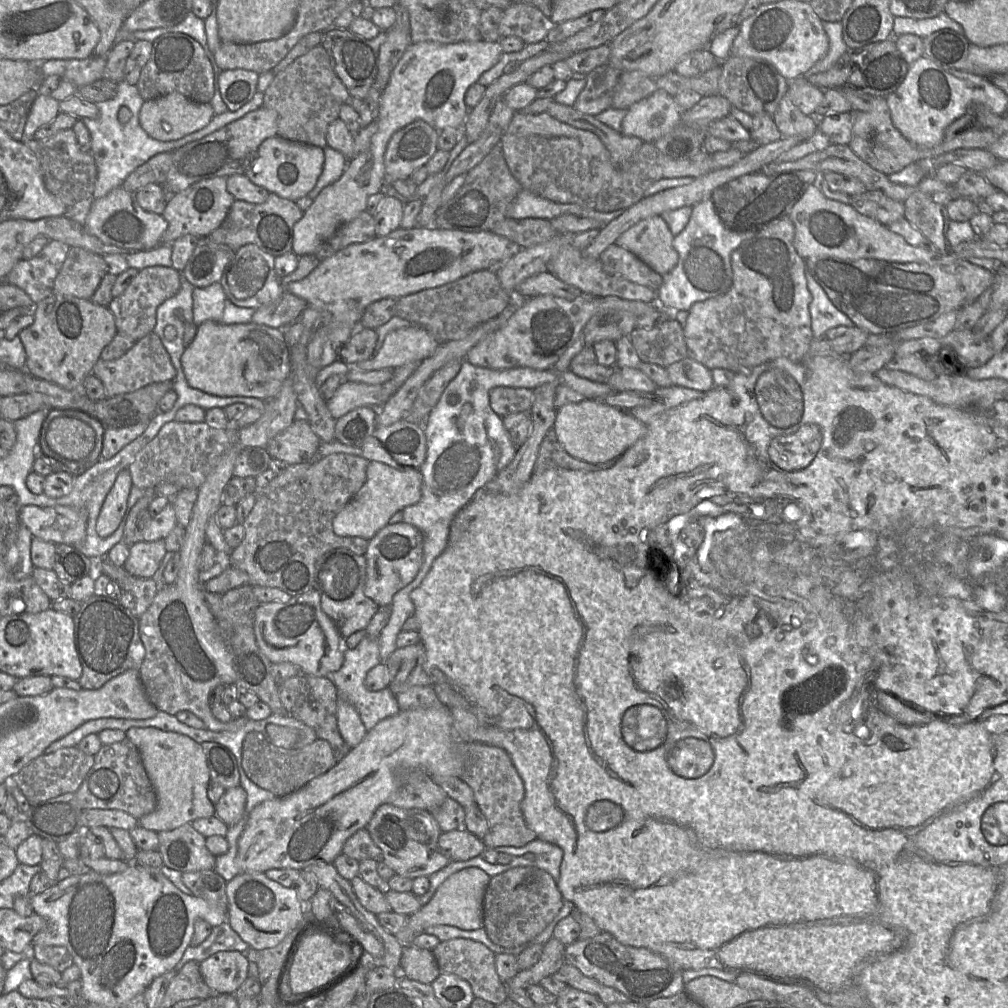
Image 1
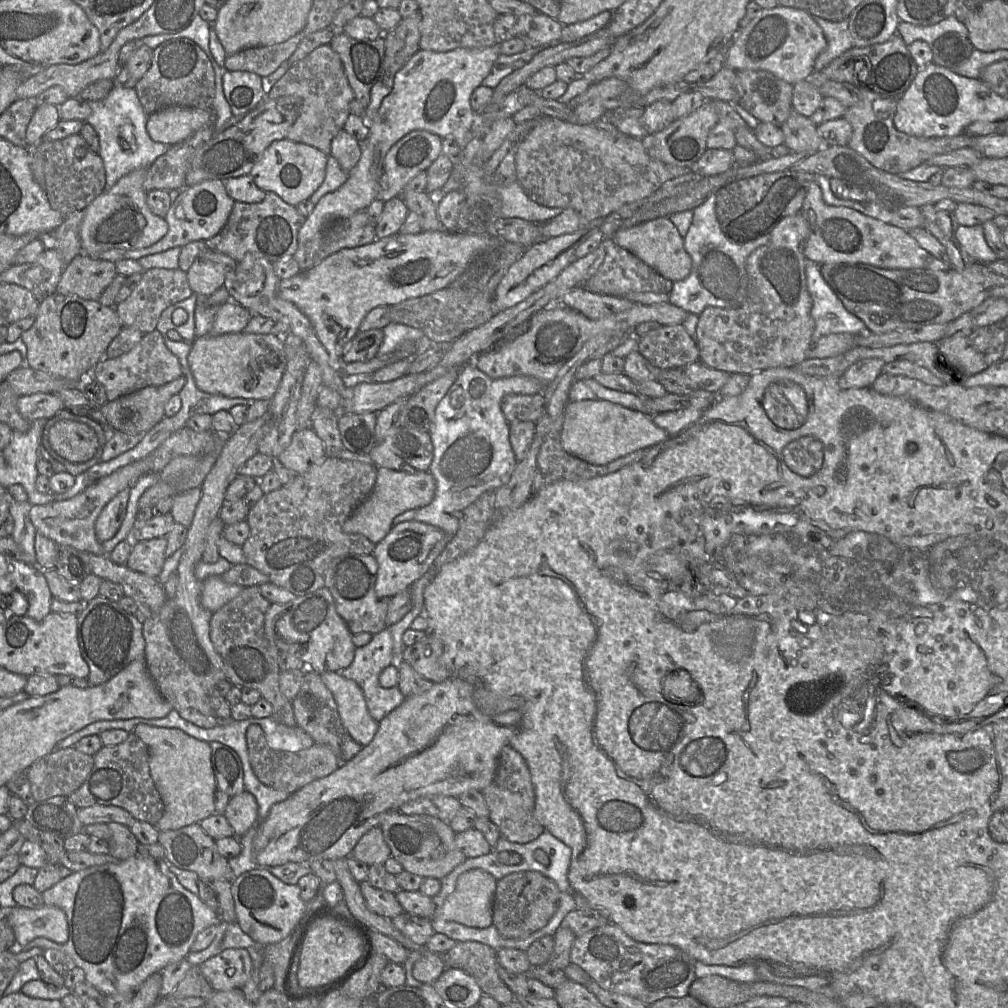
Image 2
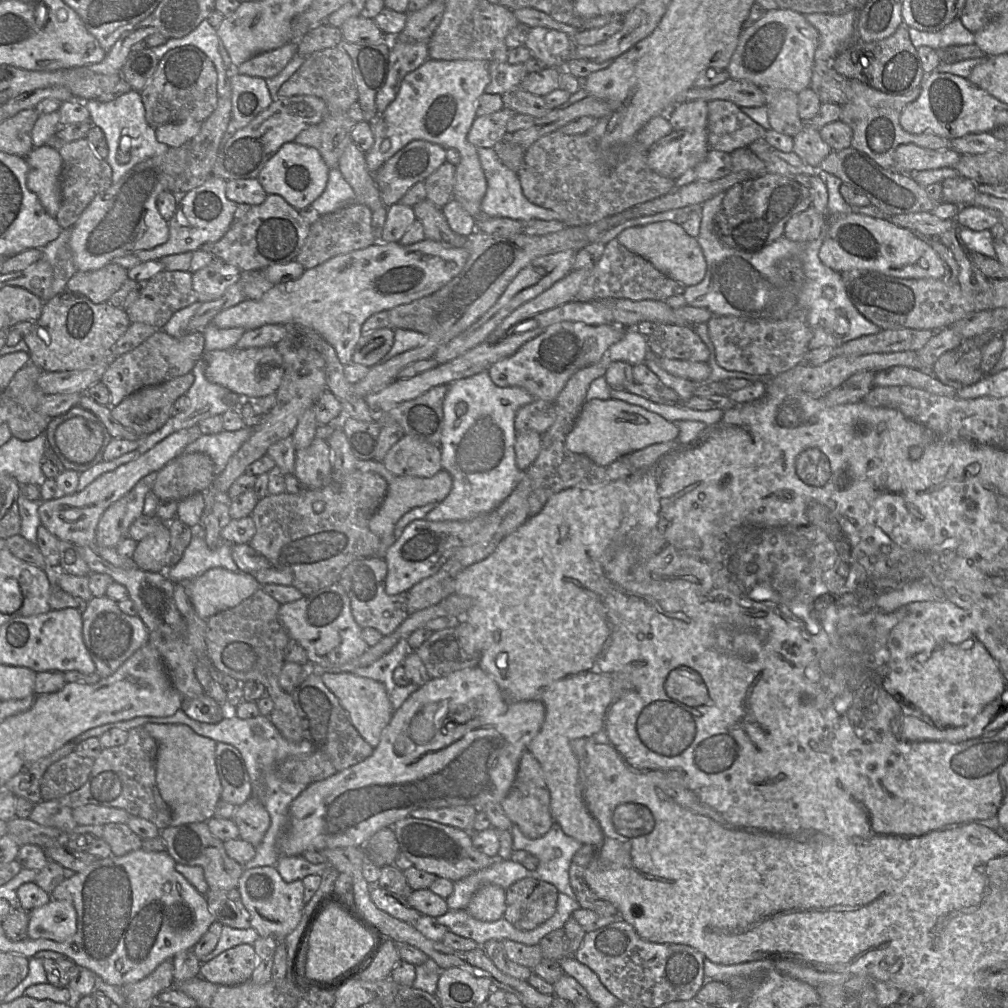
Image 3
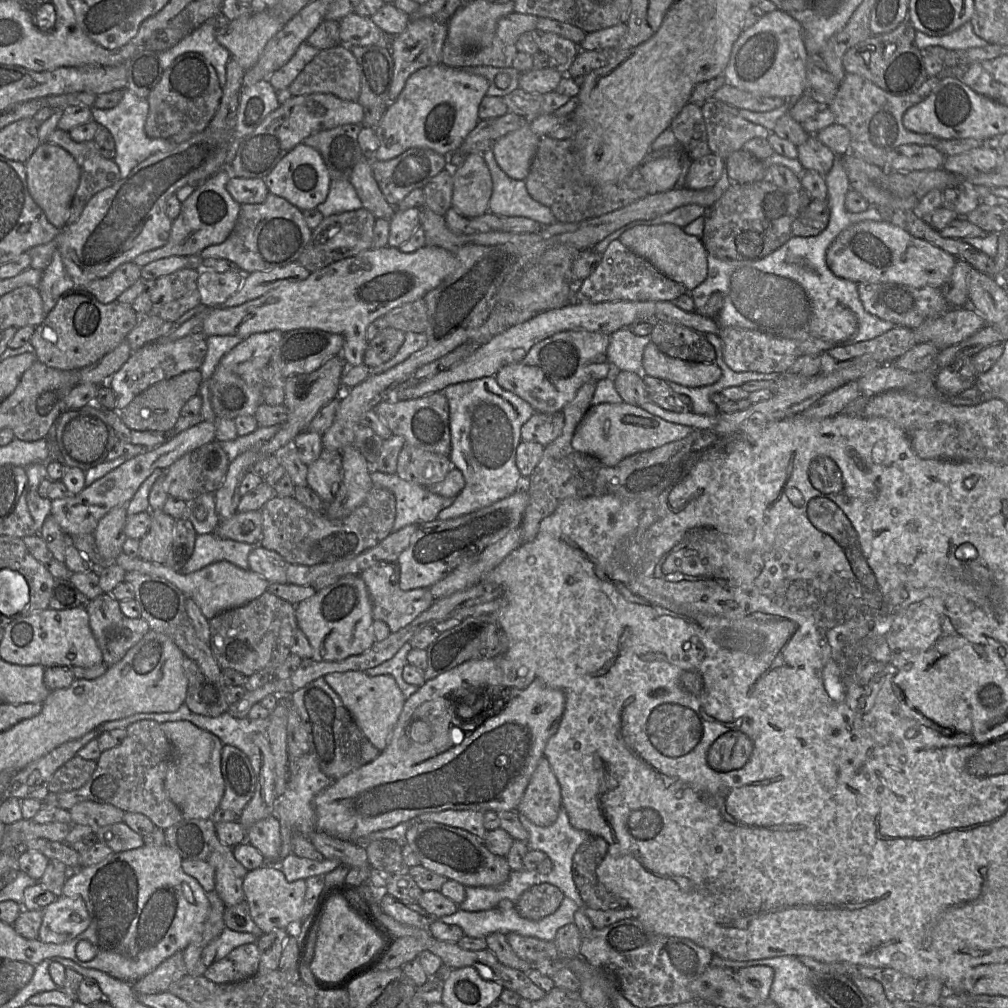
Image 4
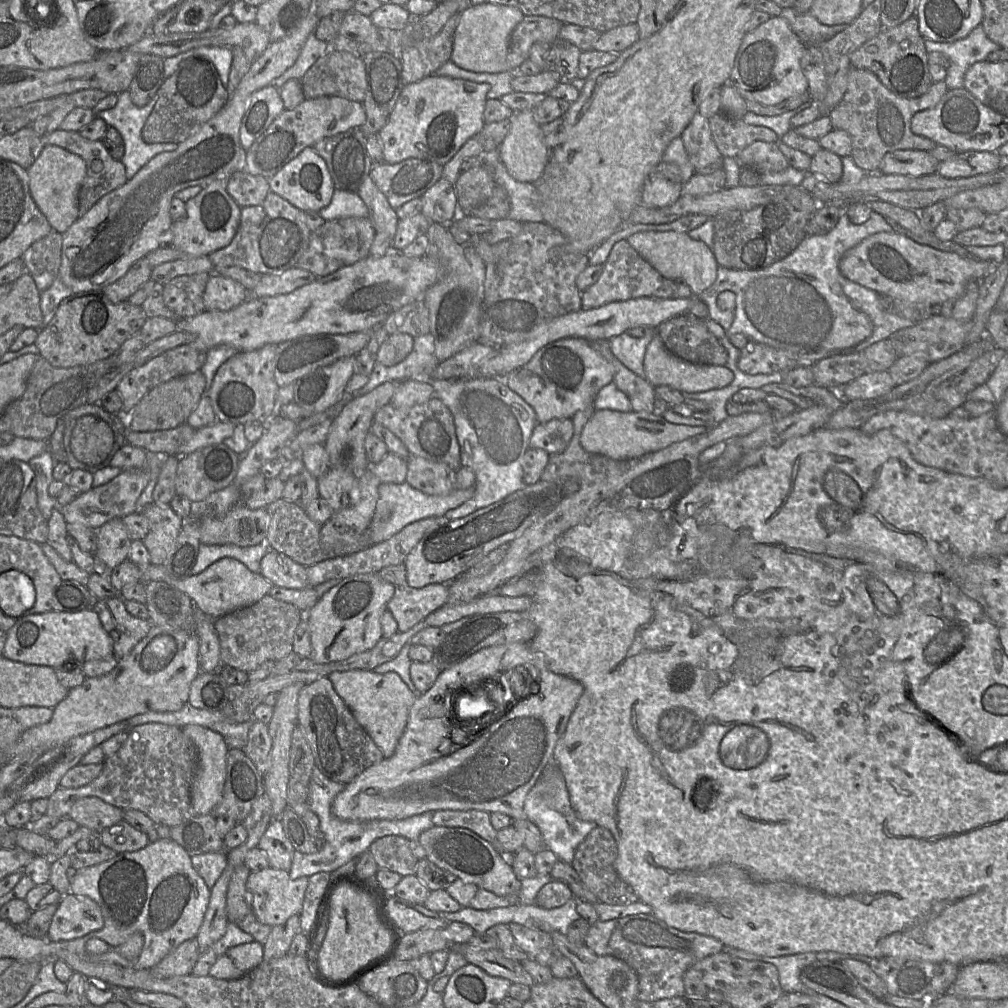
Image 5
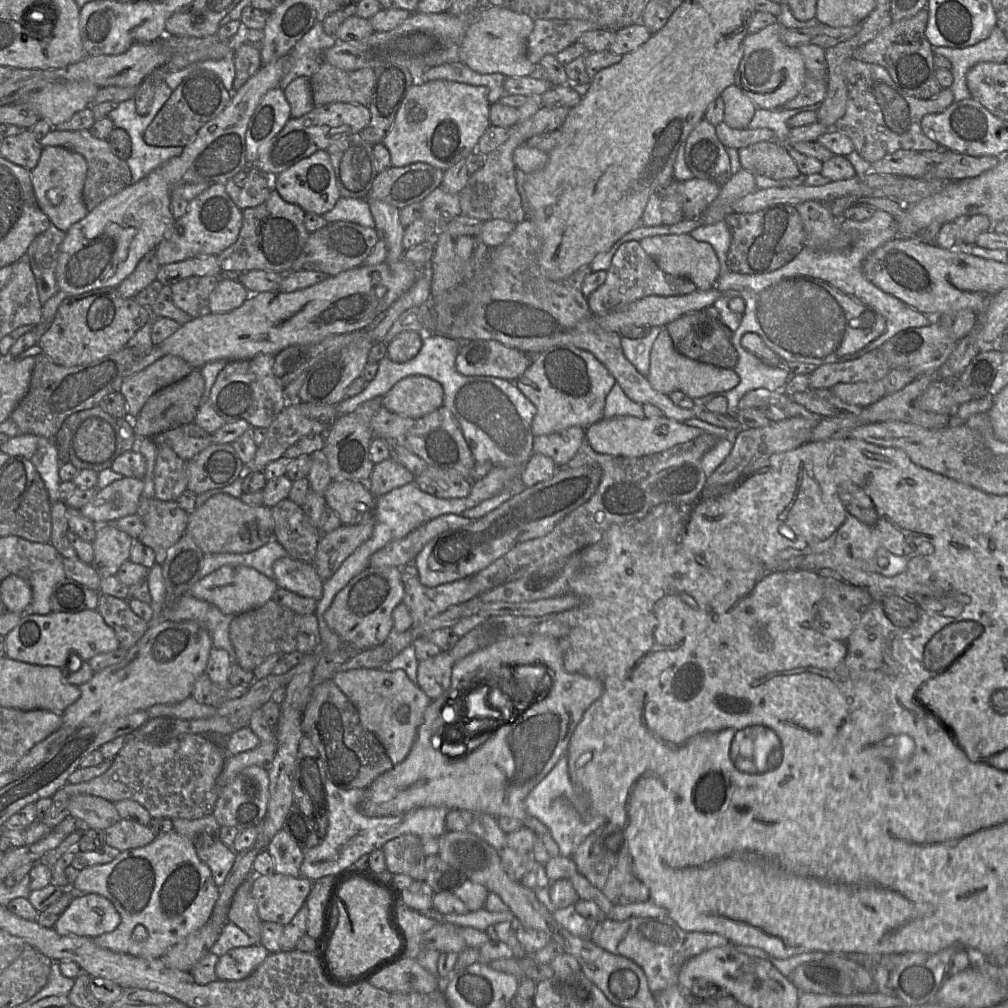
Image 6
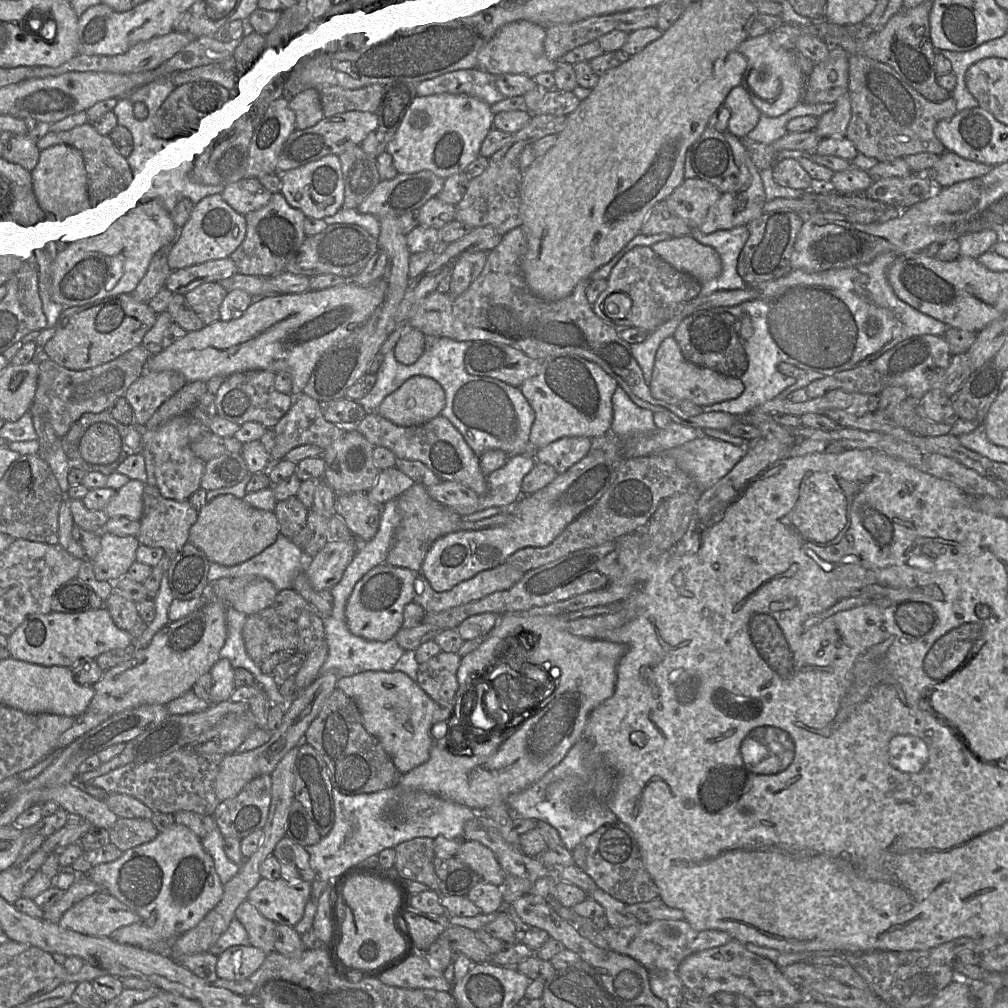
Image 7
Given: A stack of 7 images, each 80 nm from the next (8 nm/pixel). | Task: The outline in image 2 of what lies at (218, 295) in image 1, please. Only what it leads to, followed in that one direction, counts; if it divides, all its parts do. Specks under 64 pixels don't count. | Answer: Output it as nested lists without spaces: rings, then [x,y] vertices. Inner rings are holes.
[[[197,296],[195,308],[195,335],[197,337],[242,332],[253,315],[233,300],[219,307],[213,307],[206,303],[207,298]]]

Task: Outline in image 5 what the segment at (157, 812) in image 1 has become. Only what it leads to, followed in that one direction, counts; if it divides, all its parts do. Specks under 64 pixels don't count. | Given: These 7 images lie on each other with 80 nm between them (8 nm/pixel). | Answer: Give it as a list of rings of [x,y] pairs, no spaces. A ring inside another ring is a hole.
[[[188,724],[181,727],[182,732],[194,743],[197,749],[197,763],[191,783],[191,804],[196,816],[213,815],[213,810],[222,800],[229,751],[222,735],[206,727]]]

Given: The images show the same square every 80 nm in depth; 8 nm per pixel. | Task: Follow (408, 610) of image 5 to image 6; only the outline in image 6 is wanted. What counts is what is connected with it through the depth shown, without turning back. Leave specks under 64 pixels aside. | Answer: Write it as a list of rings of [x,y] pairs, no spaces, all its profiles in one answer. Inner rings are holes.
[[[413,563],[400,570],[404,586],[402,604],[409,610],[413,626],[419,626],[449,607],[482,594],[473,585],[471,576],[436,587],[426,587],[420,582]]]

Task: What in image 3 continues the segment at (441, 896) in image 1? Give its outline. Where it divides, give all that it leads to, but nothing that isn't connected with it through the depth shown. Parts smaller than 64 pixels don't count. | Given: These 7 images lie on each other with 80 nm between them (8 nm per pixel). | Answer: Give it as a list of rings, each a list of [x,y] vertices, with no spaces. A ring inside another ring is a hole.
[[[489,884],[480,888],[471,898],[466,911],[473,918],[494,922],[501,918],[506,910],[506,893],[499,885]]]

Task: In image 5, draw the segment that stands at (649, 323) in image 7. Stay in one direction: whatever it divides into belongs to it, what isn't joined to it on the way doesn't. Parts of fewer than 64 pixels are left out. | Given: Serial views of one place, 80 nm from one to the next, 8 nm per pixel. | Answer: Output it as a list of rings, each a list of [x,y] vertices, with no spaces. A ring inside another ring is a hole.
[[[624,239],[614,244],[597,282],[581,292],[581,302],[582,308],[591,309],[610,302],[640,297],[678,299],[689,298],[692,295],[692,290],[686,283],[668,279],[661,275]]]

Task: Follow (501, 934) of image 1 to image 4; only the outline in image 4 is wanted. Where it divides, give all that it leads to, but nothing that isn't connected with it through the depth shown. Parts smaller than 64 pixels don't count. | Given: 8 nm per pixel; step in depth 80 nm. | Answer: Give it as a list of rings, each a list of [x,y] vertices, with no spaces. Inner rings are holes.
[[[542,883],[527,889],[514,906],[523,918],[538,921],[553,914],[564,897],[564,893],[557,886]]]

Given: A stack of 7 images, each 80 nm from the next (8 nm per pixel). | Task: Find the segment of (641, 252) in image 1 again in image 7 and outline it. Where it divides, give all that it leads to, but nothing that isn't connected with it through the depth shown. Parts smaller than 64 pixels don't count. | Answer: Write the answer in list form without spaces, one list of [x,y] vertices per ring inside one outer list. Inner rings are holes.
[[[691,233],[659,241],[651,248],[676,270],[691,275],[701,284],[718,277],[722,271],[717,251],[698,242]]]

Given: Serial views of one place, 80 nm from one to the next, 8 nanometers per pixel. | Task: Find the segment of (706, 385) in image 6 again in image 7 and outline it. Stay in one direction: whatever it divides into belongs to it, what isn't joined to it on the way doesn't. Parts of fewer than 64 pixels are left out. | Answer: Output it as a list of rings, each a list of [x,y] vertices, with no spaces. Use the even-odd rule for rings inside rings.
[[[673,335],[666,337],[657,349],[649,387],[651,395],[656,399],[677,406],[681,401],[689,400],[700,407],[735,399],[744,391],[740,378],[726,376],[688,361]]]

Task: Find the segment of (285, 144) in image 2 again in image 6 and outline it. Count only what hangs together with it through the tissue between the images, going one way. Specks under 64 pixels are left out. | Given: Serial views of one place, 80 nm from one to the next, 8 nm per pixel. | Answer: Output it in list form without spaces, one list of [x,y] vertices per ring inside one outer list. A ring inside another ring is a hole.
[[[318,150],[311,156],[280,172],[273,178],[272,185],[284,201],[300,206],[306,213],[320,216],[330,211],[341,197],[330,157],[326,150]]]

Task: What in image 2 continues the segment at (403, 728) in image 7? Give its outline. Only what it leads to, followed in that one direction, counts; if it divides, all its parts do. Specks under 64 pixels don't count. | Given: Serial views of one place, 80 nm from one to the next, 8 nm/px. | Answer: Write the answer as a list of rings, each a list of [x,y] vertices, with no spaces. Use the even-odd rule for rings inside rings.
[[[325,672],[321,678],[334,697],[347,732],[363,747],[368,745],[377,733],[379,722],[370,715],[360,686],[340,672]]]

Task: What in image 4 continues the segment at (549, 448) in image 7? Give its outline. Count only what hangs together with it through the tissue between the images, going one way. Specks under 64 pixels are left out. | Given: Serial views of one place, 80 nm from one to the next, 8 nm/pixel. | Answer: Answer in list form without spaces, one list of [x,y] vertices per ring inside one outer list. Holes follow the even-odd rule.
[[[561,411],[554,413],[534,412],[523,424],[521,437],[523,441],[533,441],[546,446],[554,441],[564,427],[564,415]]]

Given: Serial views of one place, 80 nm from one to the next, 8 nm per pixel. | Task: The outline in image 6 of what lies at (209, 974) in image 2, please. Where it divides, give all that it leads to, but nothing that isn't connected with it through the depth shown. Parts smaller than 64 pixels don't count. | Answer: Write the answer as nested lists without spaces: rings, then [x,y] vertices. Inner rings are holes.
[[[261,944],[235,947],[220,956],[215,966],[219,980],[241,980],[249,976],[266,959],[269,951]]]

